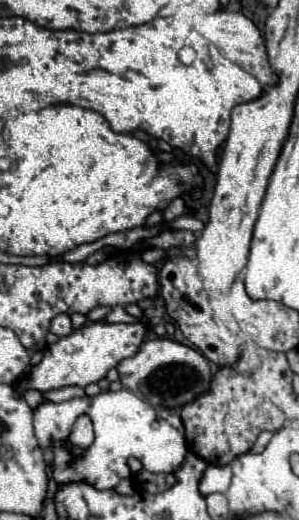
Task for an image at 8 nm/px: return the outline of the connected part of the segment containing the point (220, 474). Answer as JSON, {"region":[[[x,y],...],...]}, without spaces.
{"region":[[[210,465],[200,481],[200,493],[202,495],[210,495],[210,493],[226,493],[230,487],[230,479],[232,479],[232,471],[230,465],[218,467],[218,465]]]}

